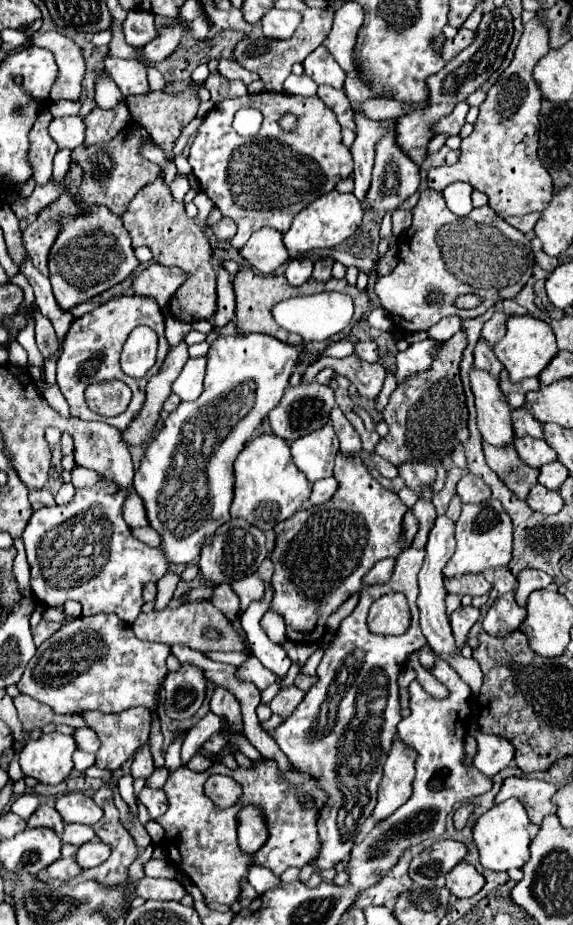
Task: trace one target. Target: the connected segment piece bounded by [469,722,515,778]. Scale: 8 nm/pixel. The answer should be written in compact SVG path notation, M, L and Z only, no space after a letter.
M473 722L469 728L469 734L477 740L477 754L473 758L473 766L481 770L485 776L495 776L499 770L507 768L513 760L513 744L505 740L503 736L483 734L479 730L479 724Z

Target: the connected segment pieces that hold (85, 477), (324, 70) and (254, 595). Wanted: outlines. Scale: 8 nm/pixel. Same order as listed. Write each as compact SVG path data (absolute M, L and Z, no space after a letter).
M75 464L75 468L71 470L71 474L73 474L71 484L73 484L75 488L85 488L85 486L91 486L91 470L87 470L87 468L79 468L79 466Z
M325 46L317 48L315 52L311 52L305 62L305 74L309 78L313 78L317 84L329 84L333 88L343 88L345 82L345 72L343 68L333 60L333 56L329 54L329 50Z
M251 574L251 576L245 576L237 582L231 584L233 586L233 592L239 596L241 600L241 610L247 610L247 606L255 600L259 600L263 596L263 580L259 574Z

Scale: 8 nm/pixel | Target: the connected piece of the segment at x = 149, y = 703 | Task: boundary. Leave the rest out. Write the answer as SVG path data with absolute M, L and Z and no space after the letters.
M95 614L95 616L79 616L65 626L61 626L49 640L45 640L33 660L29 660L17 688L21 694L29 694L31 698L47 704L57 714L81 714L85 710L101 710L101 712L121 712L135 706L145 706L149 710L157 708L157 692L167 674L165 660L171 648L167 644L143 642L133 636L131 626L119 620L113 614Z

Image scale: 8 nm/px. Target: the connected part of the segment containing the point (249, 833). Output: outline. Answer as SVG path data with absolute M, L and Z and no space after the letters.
M257 806L241 808L237 812L237 840L239 840L241 852L251 856L265 844L267 838L269 838L269 832L267 832L267 824L261 808Z

